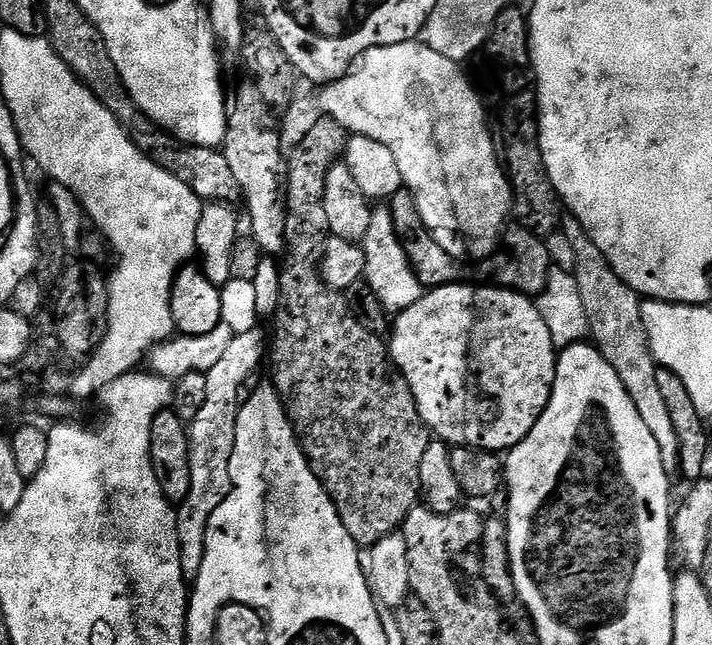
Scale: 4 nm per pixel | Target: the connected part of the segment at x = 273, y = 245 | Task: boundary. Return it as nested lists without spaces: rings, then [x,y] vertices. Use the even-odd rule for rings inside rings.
[[[255,83],[244,84],[236,93],[227,97],[228,105],[228,129],[224,135],[222,151],[226,162],[230,162],[230,171],[240,187],[242,204],[248,207],[248,220],[252,223],[251,239],[255,240],[261,253],[268,258],[283,257],[284,239],[286,238],[286,214],[288,213],[288,189],[286,177],[288,175],[288,161],[286,148],[280,145],[280,136],[272,129],[273,115]]]

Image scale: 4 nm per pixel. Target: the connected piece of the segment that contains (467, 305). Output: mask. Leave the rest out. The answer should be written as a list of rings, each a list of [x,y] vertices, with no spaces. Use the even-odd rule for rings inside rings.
[[[453,282],[425,291],[418,302],[395,317],[390,328],[390,359],[395,371],[403,376],[404,380],[412,387],[418,414],[423,418],[431,435],[443,440],[449,446],[481,448],[484,452],[507,453],[509,450],[517,448],[526,438],[526,434],[530,434],[530,430],[534,430],[538,418],[550,402],[550,394],[556,377],[557,355],[558,349],[551,341],[546,322],[543,321],[537,305],[529,297],[520,292],[511,292],[509,288],[481,286],[476,282]]]

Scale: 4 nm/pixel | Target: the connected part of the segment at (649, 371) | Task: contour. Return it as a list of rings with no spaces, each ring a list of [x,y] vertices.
[[[565,215],[562,220],[562,231],[566,238],[570,238],[570,247],[574,249],[576,263],[575,277],[578,294],[581,295],[589,319],[589,333],[591,343],[614,366],[614,374],[622,378],[622,386],[626,386],[626,394],[630,394],[630,402],[642,414],[642,422],[654,434],[654,442],[658,442],[658,450],[662,450],[664,469],[669,474],[675,473],[680,467],[680,443],[678,430],[674,430],[674,421],[670,418],[670,409],[662,398],[662,389],[658,387],[658,365],[654,354],[650,350],[650,342],[646,334],[646,326],[642,322],[640,309],[641,297],[606,262],[606,254],[590,242],[590,234],[586,234],[584,227],[572,217]]]

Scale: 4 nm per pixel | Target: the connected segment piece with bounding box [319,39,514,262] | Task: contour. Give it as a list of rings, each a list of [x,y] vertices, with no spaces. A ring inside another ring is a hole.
[[[419,39],[407,40],[394,46],[382,46],[370,50],[366,55],[360,57],[358,66],[353,67],[352,71],[341,80],[335,80],[333,84],[323,85],[319,89],[320,108],[324,111],[321,113],[327,119],[338,122],[353,137],[365,136],[365,141],[382,142],[382,146],[386,146],[386,150],[390,150],[390,154],[394,154],[394,162],[398,162],[398,174],[402,174],[404,179],[404,188],[411,192],[415,198],[417,214],[422,218],[422,222],[428,227],[429,232],[439,234],[439,232],[446,231],[449,224],[450,227],[457,228],[462,235],[469,236],[472,240],[485,240],[488,244],[493,243],[491,246],[488,244],[469,246],[468,252],[473,256],[471,259],[479,262],[492,255],[493,245],[501,239],[502,233],[509,223],[509,221],[507,222],[508,216],[510,220],[513,215],[514,205],[512,202],[512,183],[508,181],[508,174],[505,172],[501,157],[498,155],[498,144],[494,139],[493,129],[490,127],[490,116],[488,120],[487,114],[484,113],[484,104],[480,101],[475,86],[464,77],[464,70],[461,65],[455,64],[450,58],[442,58],[442,54],[430,50],[430,46],[426,46]]]

